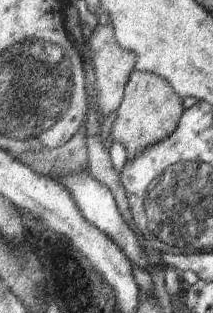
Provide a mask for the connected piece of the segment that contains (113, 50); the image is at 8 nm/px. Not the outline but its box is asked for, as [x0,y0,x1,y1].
[88,23,136,119]

